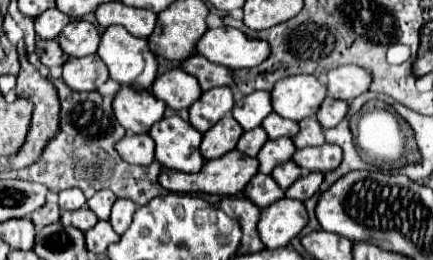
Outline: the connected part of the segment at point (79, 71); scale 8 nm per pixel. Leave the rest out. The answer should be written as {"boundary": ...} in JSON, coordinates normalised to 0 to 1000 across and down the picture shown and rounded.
{"boundary":[[[226,212],[185,227],[162,219],[148,250],[143,304],[171,350],[212,350],[249,312],[249,265],[240,258],[240,235]]]}

